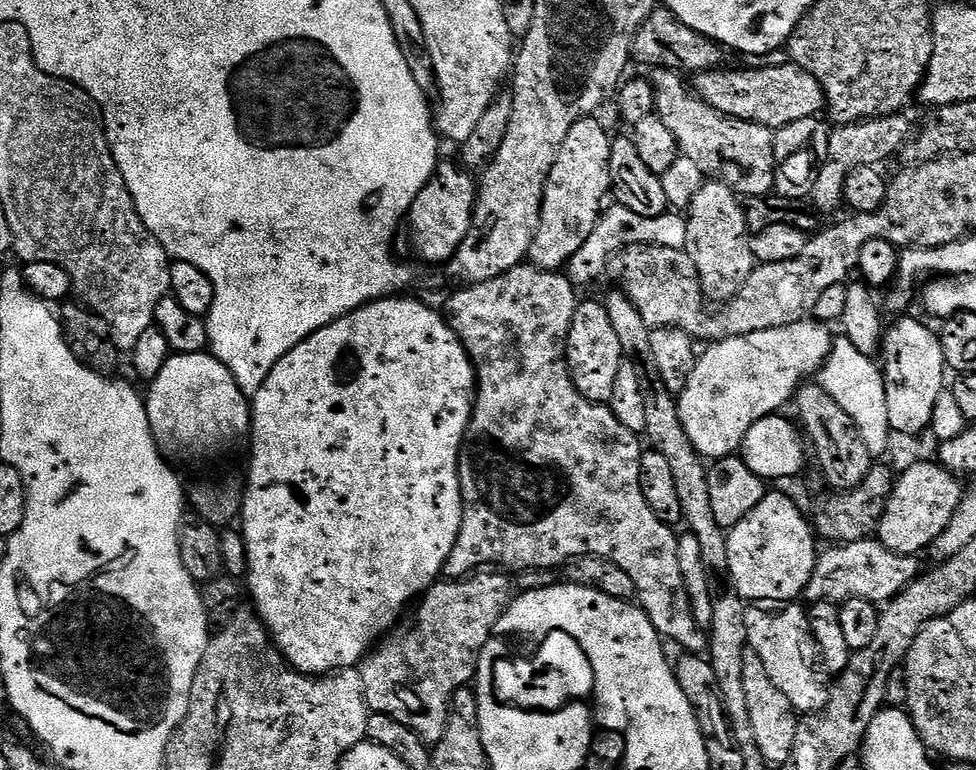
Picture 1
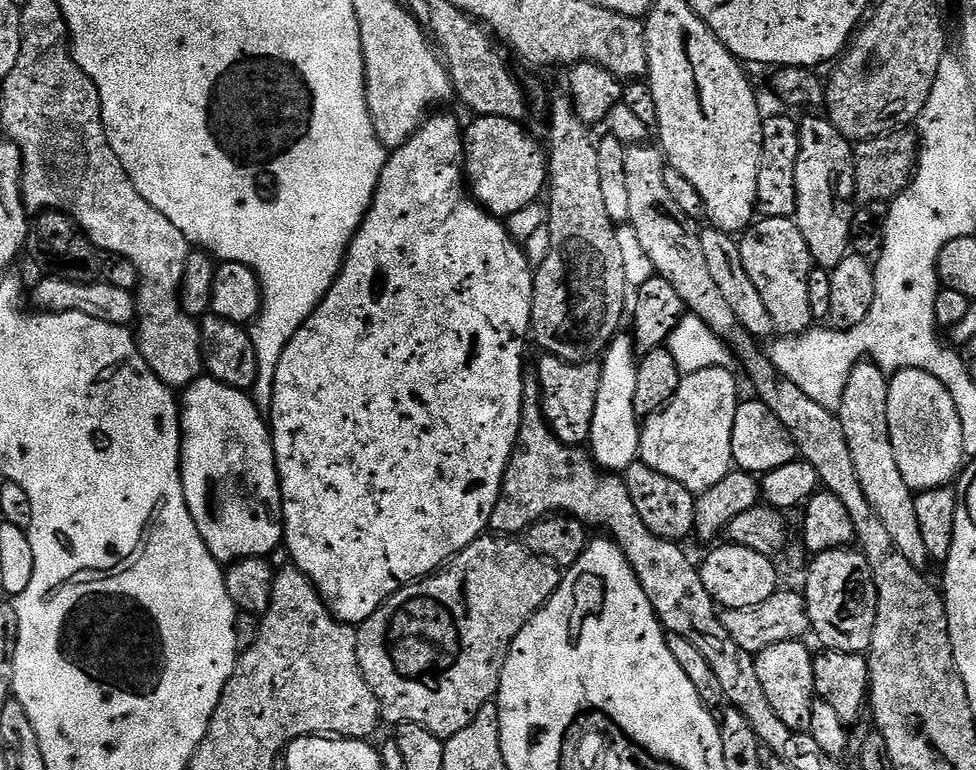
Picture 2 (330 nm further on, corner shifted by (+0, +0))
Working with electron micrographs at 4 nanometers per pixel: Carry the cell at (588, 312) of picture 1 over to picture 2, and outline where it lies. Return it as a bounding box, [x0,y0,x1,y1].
[538,355,601,446]

